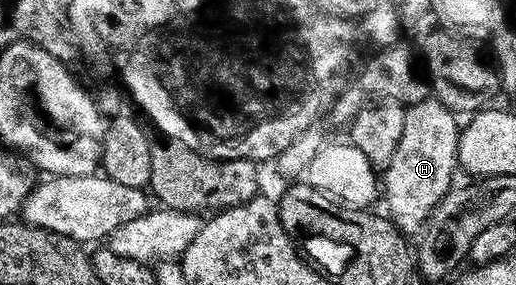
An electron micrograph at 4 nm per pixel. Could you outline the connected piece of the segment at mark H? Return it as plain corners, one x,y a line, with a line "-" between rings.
426,97
419,104
408,106
405,111
405,129
401,129
401,141
397,141
397,153
393,153
393,161
382,172
381,187
387,190
386,214
399,228
403,235
415,237
424,230
431,218
431,211
445,197
445,193
453,186
455,171
457,172
457,156
459,153
460,124
455,124
457,115
434,97

